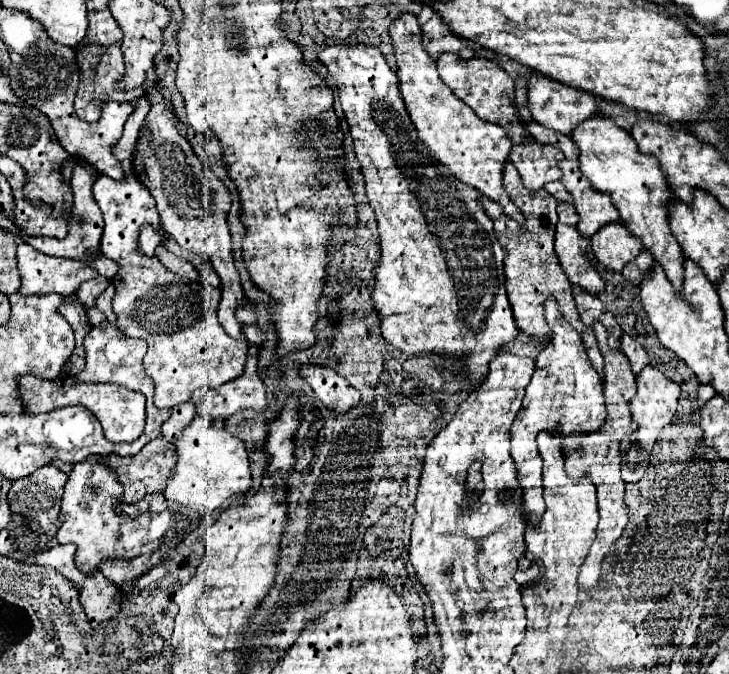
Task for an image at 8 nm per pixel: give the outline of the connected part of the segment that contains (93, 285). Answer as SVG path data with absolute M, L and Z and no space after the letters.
M96 277L96 279L90 279L90 281L84 281L80 291L76 291L76 297L86 305L86 307L92 307L94 305L94 299L108 287L110 279L104 279L104 277Z

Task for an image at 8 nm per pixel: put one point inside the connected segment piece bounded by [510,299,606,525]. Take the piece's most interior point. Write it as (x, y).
(565, 396)

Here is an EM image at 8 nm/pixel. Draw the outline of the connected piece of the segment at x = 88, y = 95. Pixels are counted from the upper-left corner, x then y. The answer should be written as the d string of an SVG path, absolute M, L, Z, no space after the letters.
M86 39L82 43L78 43L78 47L82 47L82 55L78 55L78 69L80 69L80 85L78 85L78 93L76 93L76 101L74 101L74 109L76 115L82 121L88 123L96 123L100 119L100 111L102 105L112 102L130 102L145 94L143 88L136 88L130 91L116 90L116 83L124 75L124 61L122 61L122 51L120 51L120 43L108 45L108 47L100 47L96 43L88 43Z

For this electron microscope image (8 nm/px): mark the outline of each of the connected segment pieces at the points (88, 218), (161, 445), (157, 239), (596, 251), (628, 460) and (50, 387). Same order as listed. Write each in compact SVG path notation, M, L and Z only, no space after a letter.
M78 161L78 165L74 167L74 175L72 175L72 191L74 191L74 221L72 227L68 229L68 235L64 239L50 239L50 237L26 237L24 241L28 245L32 245L34 249L46 253L46 255L56 255L56 257L66 257L66 259L80 259L84 261L84 255L88 251L98 251L100 247L100 235L102 235L102 211L96 205L94 197L92 197L92 185L98 177L98 171L84 165L82 161Z
M162 435L150 441L138 455L134 457L118 457L118 455L108 455L104 457L104 463L114 471L116 479L122 483L124 493L120 497L122 503L136 503L144 495L154 493L154 491L164 491L168 485L168 477L176 465L176 451L174 445L168 443Z
M142 225L140 229L140 239L138 239L138 249L142 255L152 257L154 249L162 243L162 237L158 233L158 229L152 229L152 225Z
M612 222L592 235L592 252L608 269L622 271L622 267L642 251L640 239L630 235L626 227Z
M652 365L644 367L644 371L636 377L636 383L638 383L638 393L632 399L632 417L638 423L638 429L630 437L624 437L622 449L620 449L622 451L620 469L622 469L622 479L626 483L638 483L642 479L642 475L650 463L652 447L658 441L658 433L662 427L666 427L672 421L672 417L676 413L676 403L680 397L680 387L676 383L672 383L670 379L666 379Z
M24 375L18 381L18 391L20 391L24 413L32 413L32 415L54 411L66 405L84 405L88 411L92 411L98 417L106 439L112 443L132 441L132 439L138 439L142 433L144 395L128 387L120 387L112 383L80 383L70 375L60 375L54 381L46 381L34 375Z

